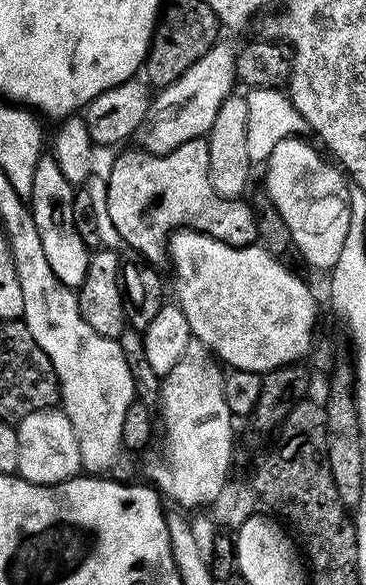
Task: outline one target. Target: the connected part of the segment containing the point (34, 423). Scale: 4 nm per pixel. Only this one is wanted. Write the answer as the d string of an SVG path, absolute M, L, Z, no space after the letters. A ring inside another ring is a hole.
M45 407L42 411L28 413L28 417L17 420L16 426L20 437L18 475L21 478L27 479L29 483L52 485L73 479L82 471L76 429L72 429L72 421L68 421L61 409Z

